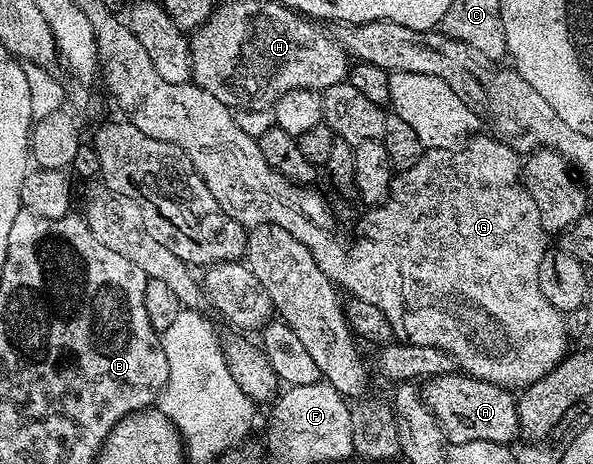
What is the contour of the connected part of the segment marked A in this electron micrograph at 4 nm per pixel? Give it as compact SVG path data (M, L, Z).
M466 373L434 375L423 384L425 384L421 388L423 404L434 415L443 429L443 434L452 443L502 443L507 445L512 442L510 439L514 435L520 434L517 399L510 390L498 387L495 383L490 383L484 379L475 379Z

